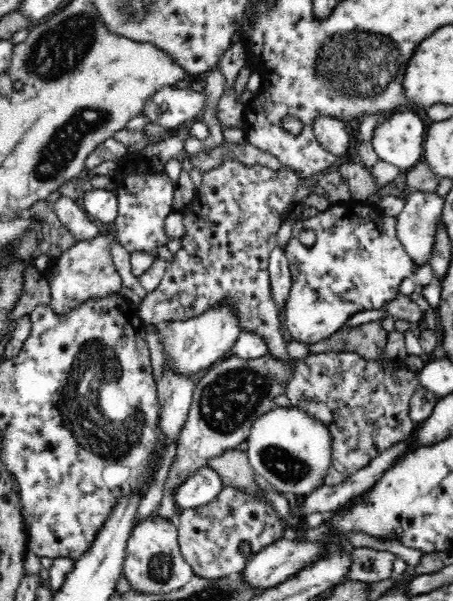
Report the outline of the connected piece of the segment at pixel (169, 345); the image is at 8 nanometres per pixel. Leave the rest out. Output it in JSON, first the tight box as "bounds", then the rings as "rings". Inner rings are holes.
{"bounds":[158,296,242,378],"rings":[[[226,296],[207,307],[198,317],[186,321],[166,321],[158,325],[158,330],[163,337],[164,354],[170,356],[172,366],[178,372],[186,372],[197,378],[215,361],[228,357],[242,328],[238,306]]]}

